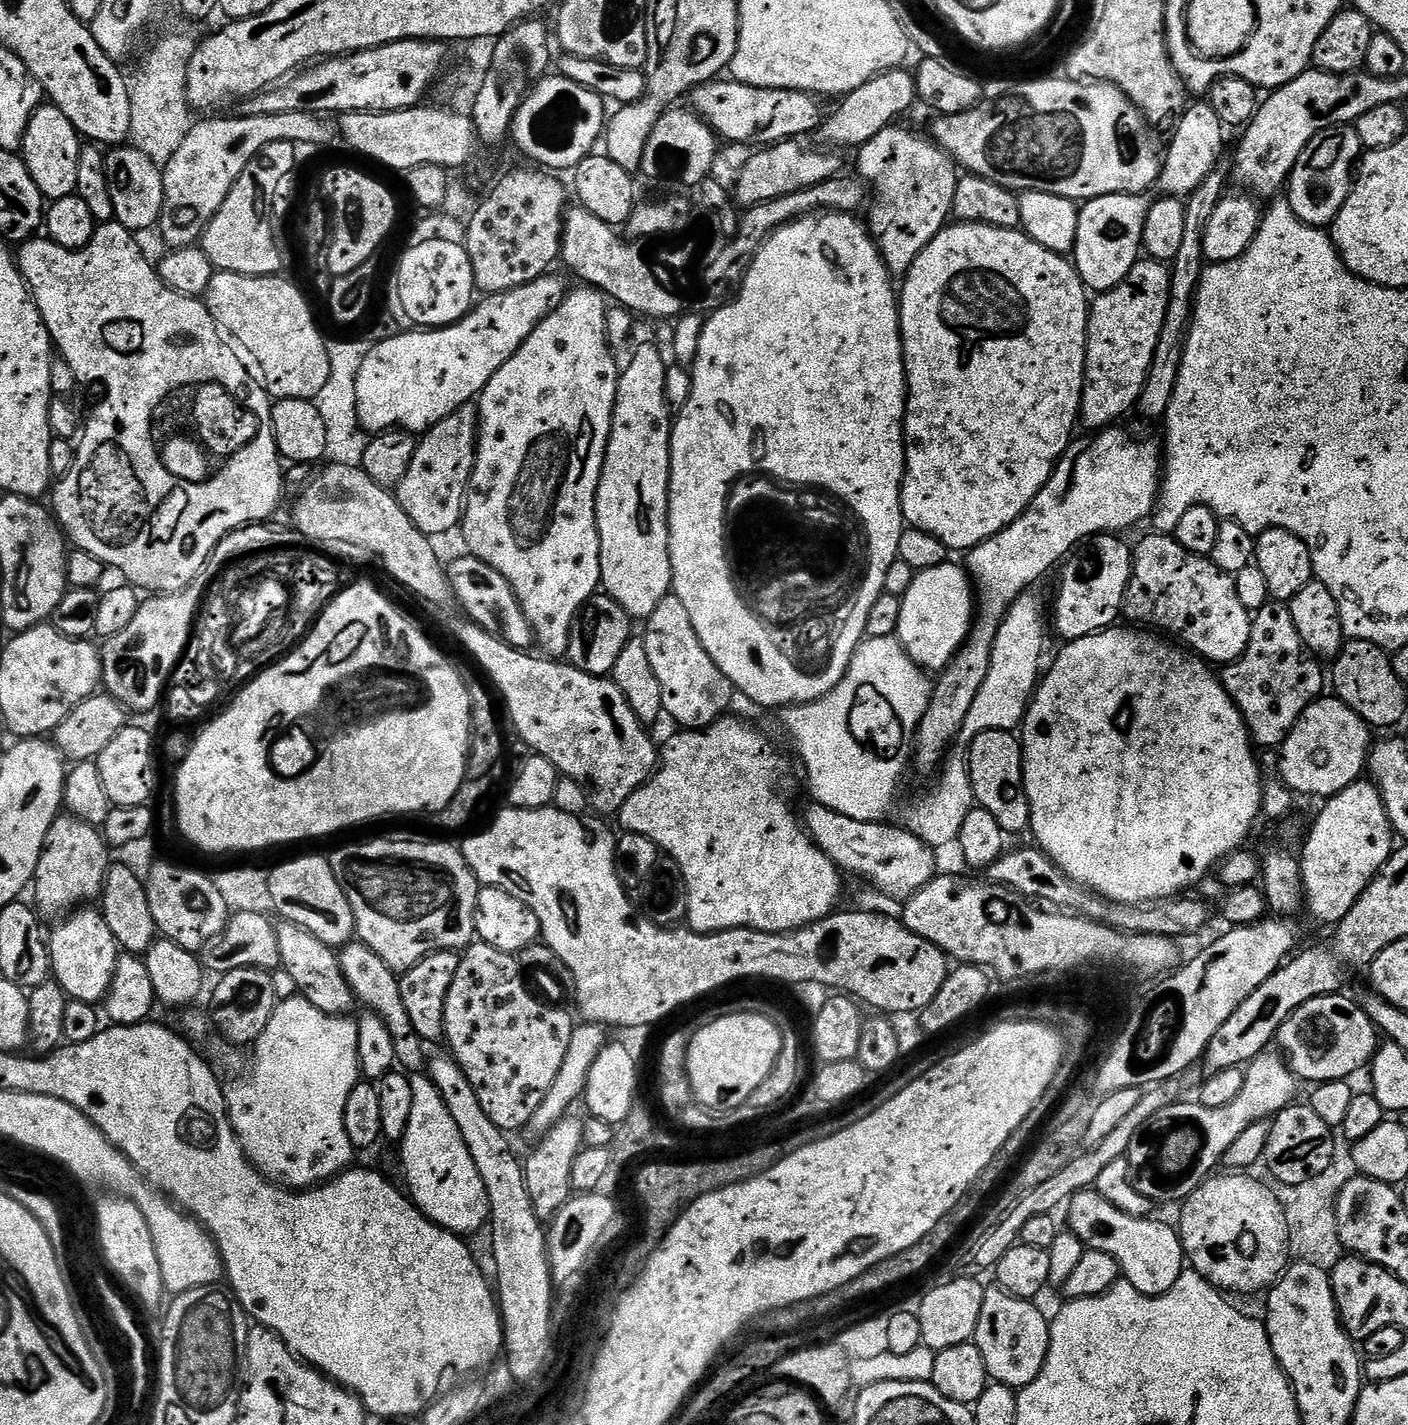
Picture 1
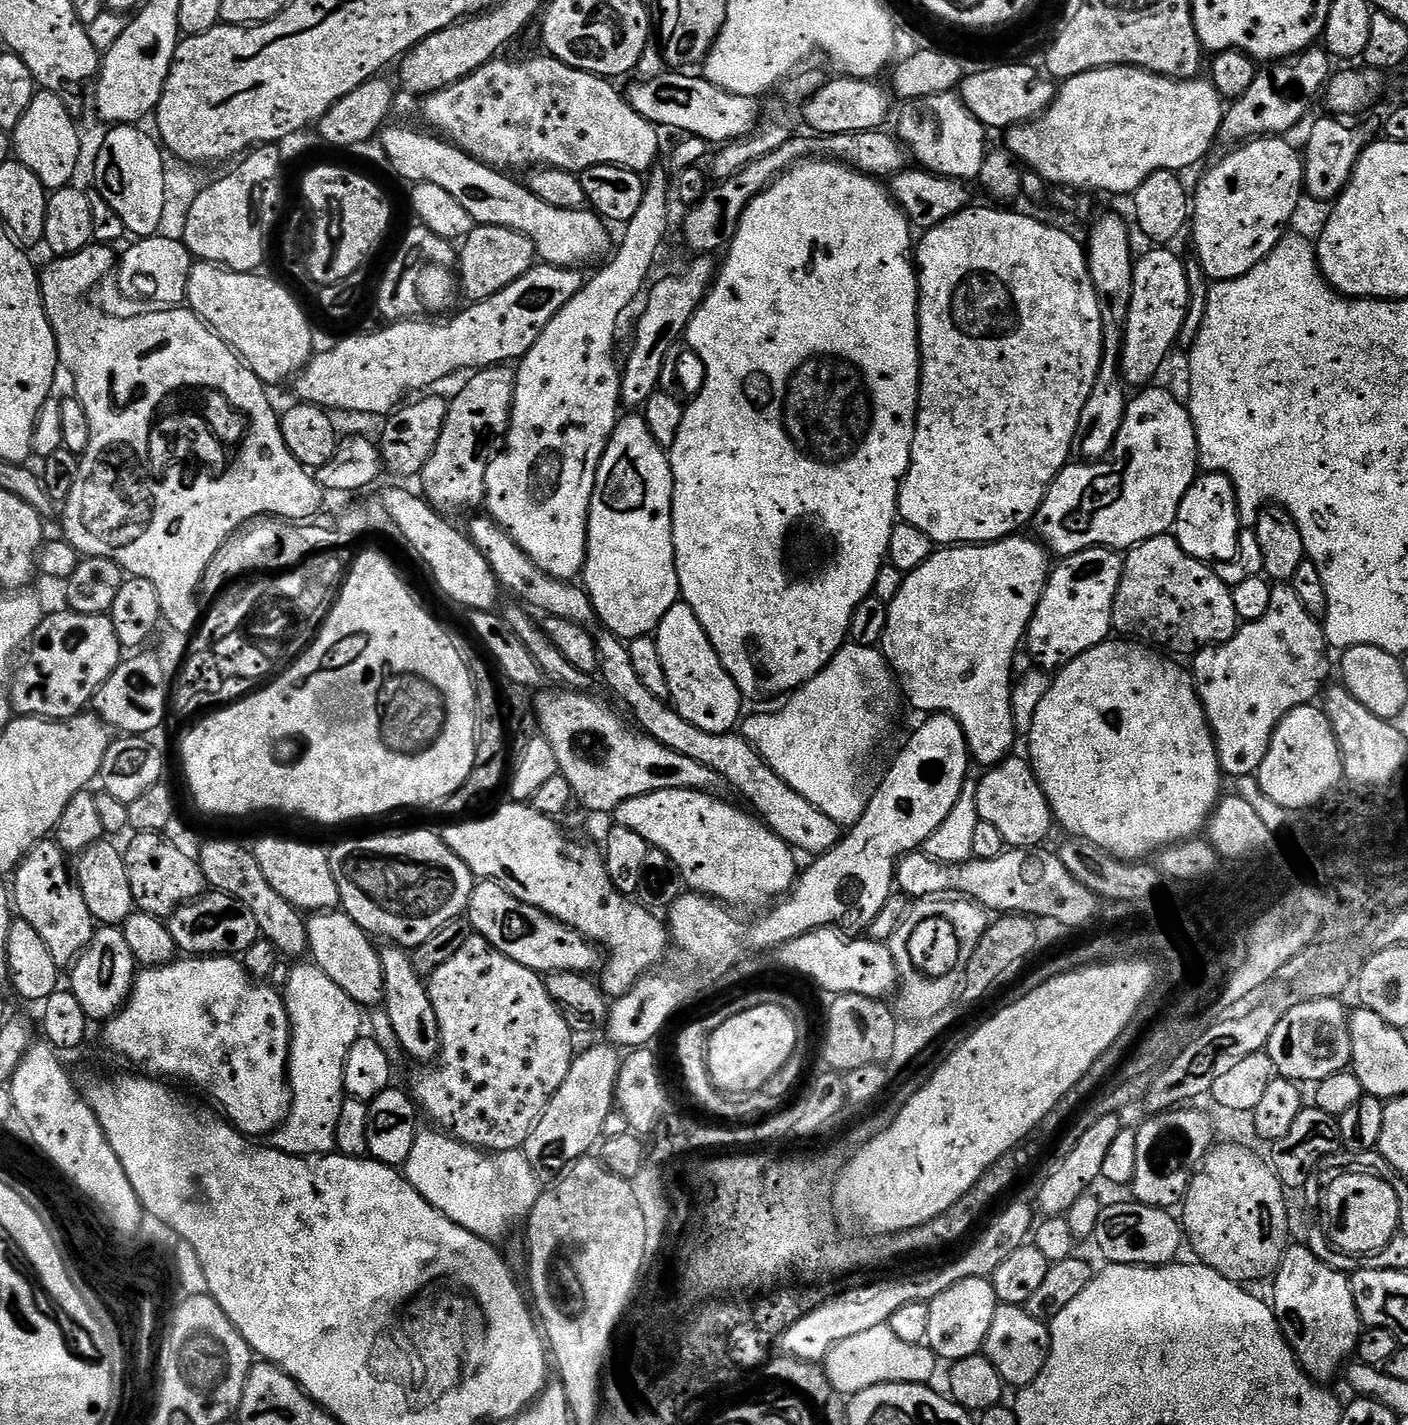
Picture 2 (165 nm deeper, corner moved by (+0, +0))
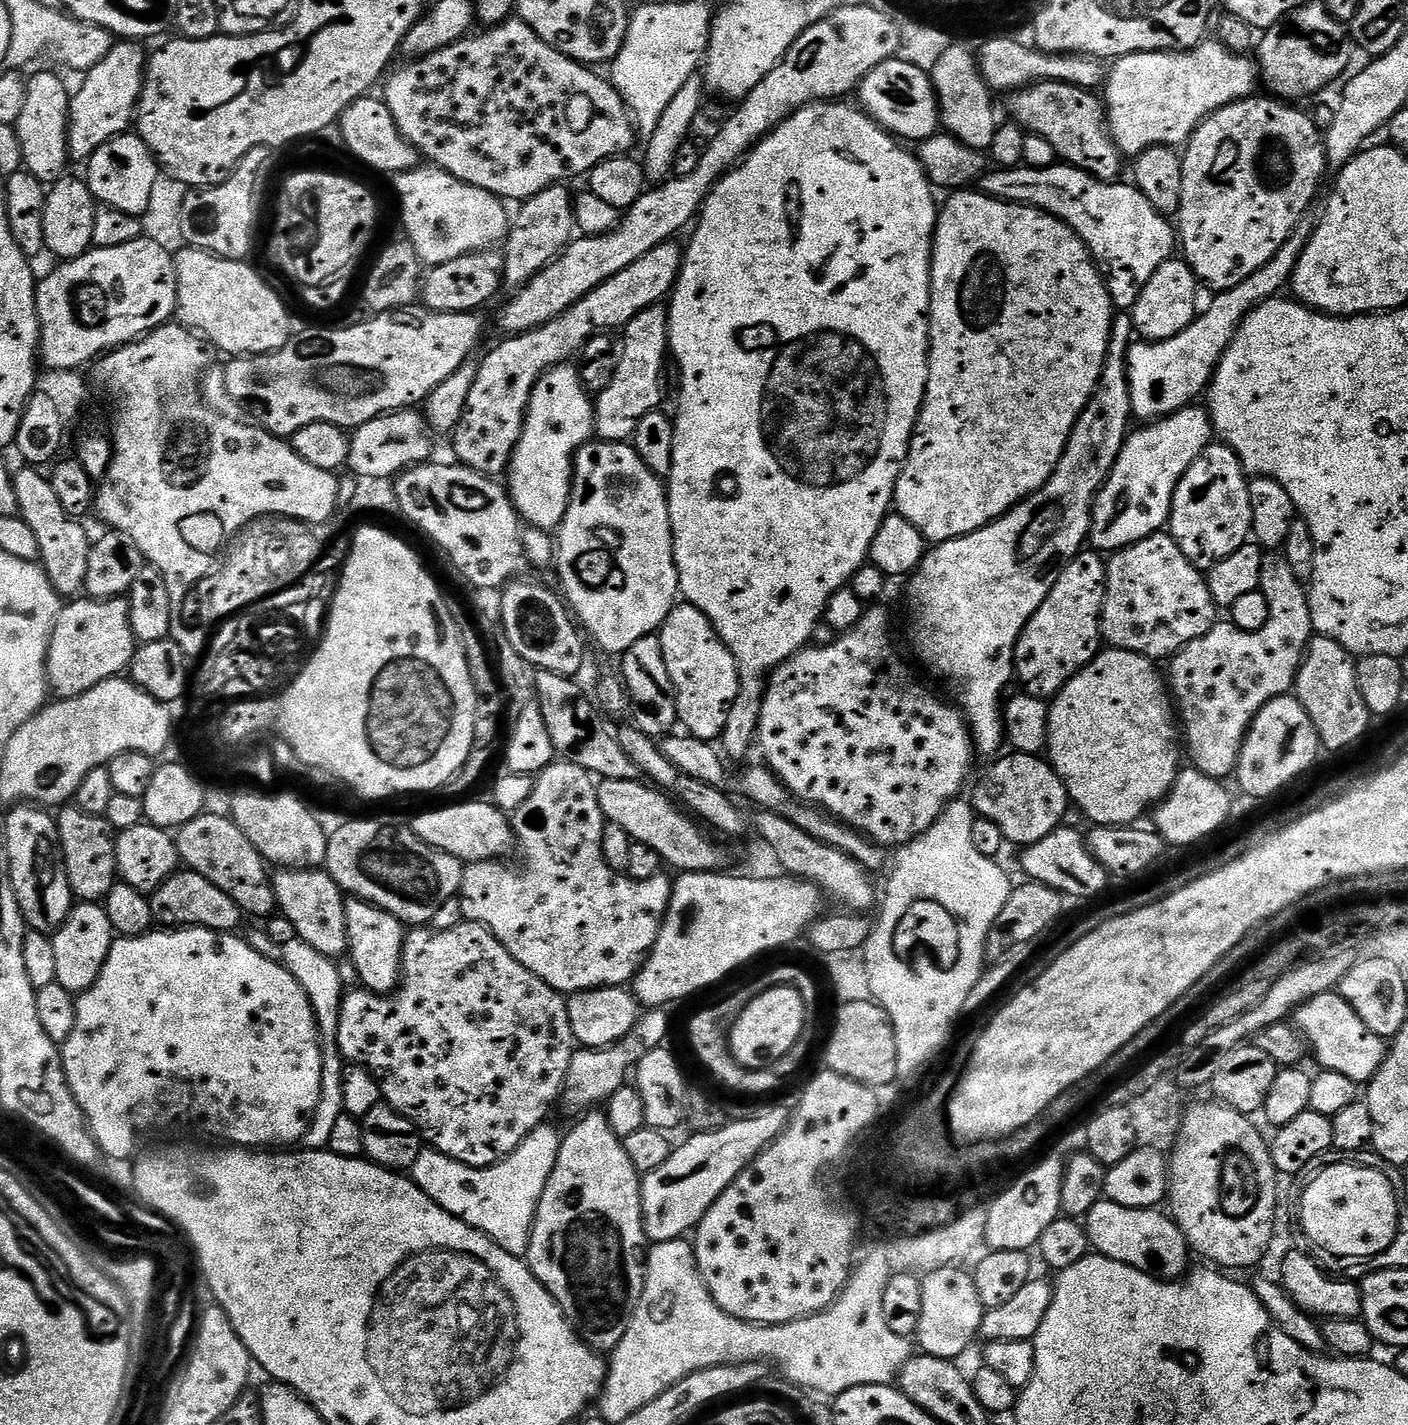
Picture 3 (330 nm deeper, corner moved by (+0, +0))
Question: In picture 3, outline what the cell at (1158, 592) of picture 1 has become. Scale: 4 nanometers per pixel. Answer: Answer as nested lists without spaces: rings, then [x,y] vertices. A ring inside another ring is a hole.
[[[1171,534],[1147,536],[1129,548],[1121,548],[1107,561],[1107,565],[1108,591],[1104,593],[1102,636],[1111,647],[1137,652],[1153,662],[1160,662],[1163,656],[1175,656],[1187,644],[1209,635],[1217,627],[1218,609],[1208,589],[1205,573],[1191,564],[1186,554],[1182,554]]]

